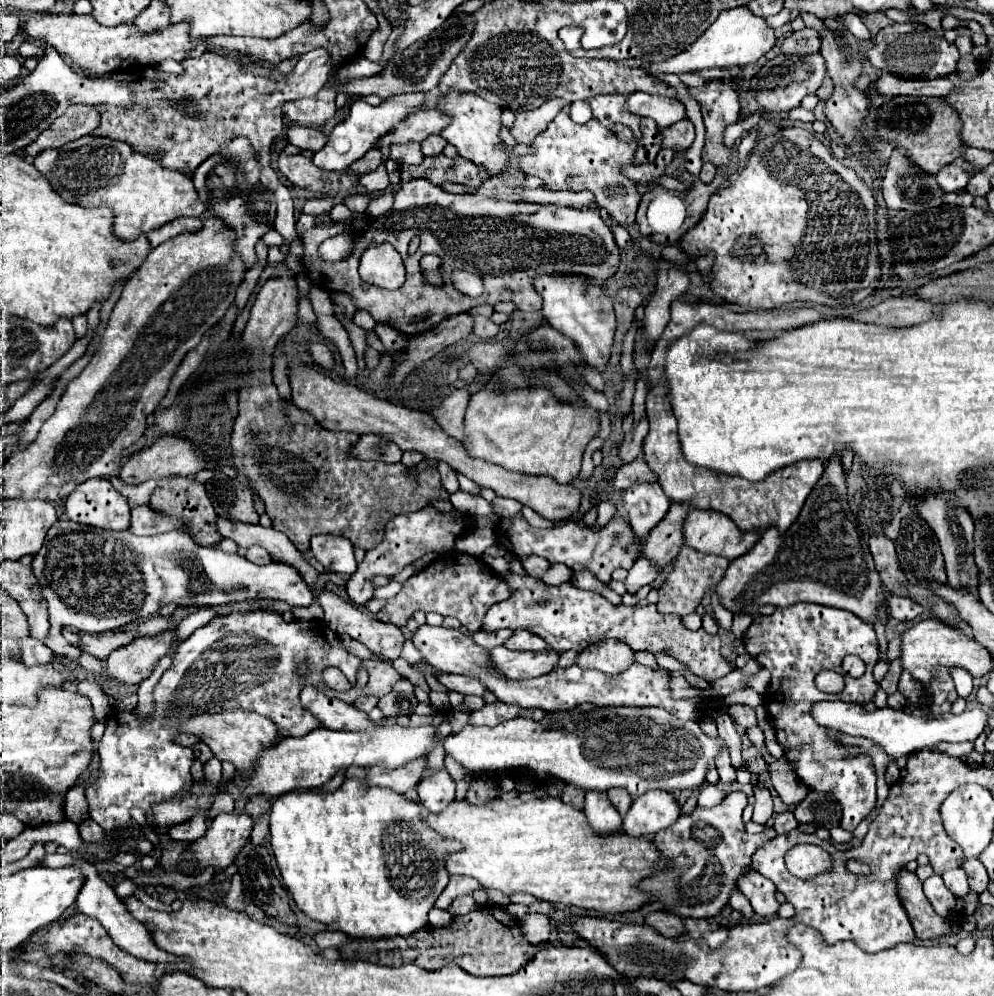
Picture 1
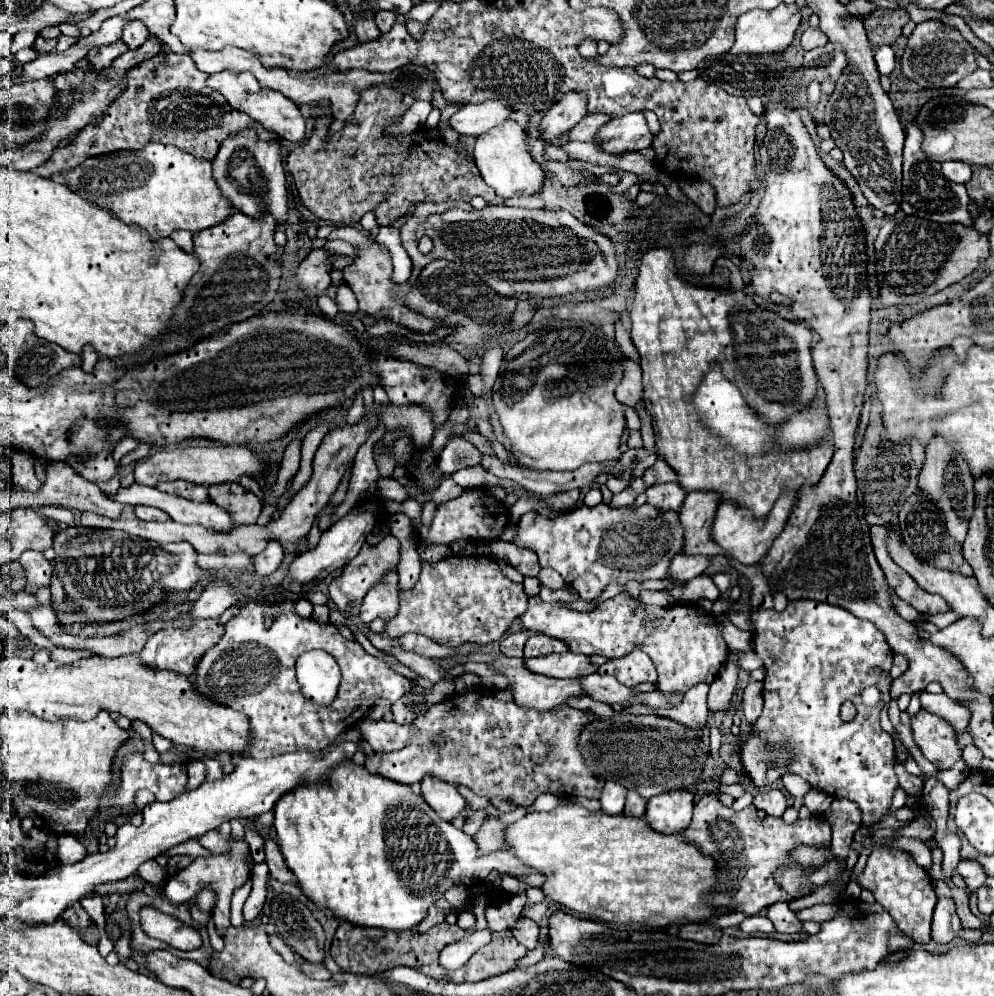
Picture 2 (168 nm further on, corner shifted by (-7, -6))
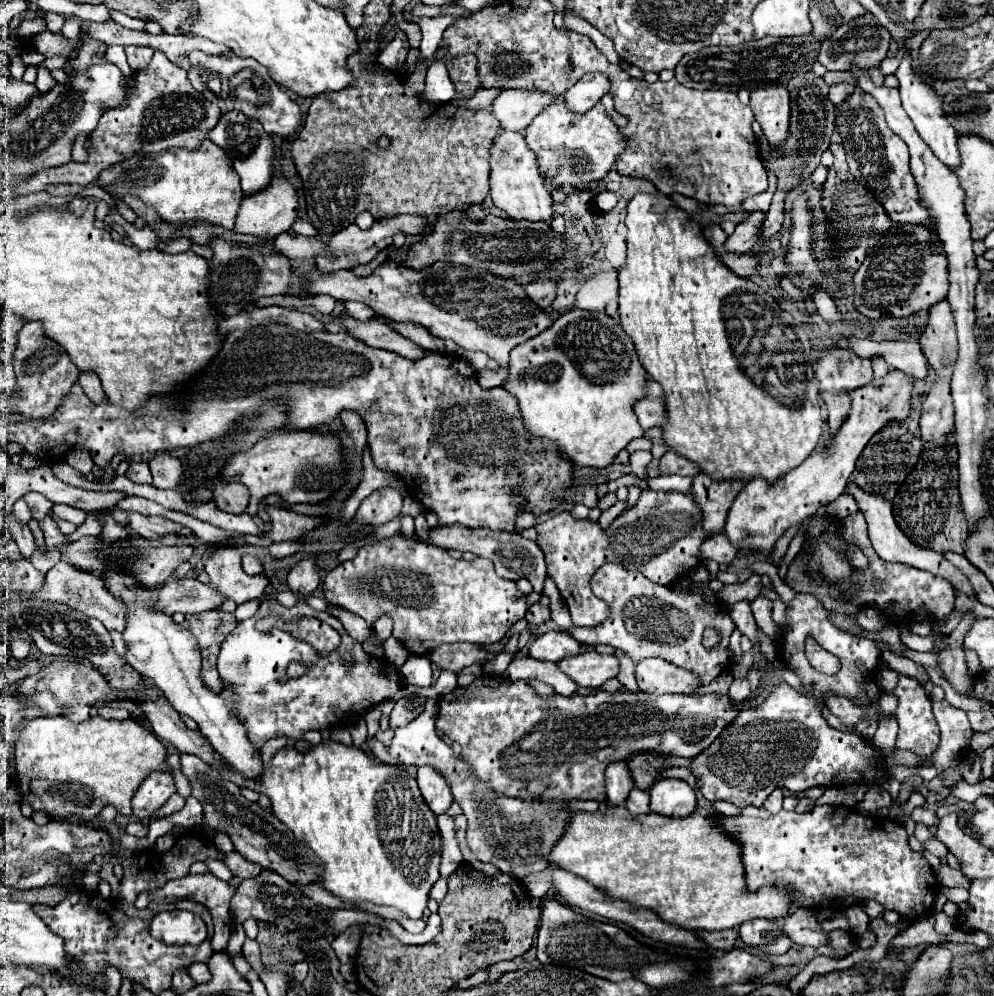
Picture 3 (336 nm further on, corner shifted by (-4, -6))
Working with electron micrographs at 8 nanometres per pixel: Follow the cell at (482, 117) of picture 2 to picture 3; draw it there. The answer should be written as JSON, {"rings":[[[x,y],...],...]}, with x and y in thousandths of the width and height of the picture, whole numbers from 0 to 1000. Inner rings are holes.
{"rings":[[[512,89],[498,97],[494,113],[504,123],[504,130],[526,132],[536,121],[536,117],[556,101],[558,101],[556,95]]]}

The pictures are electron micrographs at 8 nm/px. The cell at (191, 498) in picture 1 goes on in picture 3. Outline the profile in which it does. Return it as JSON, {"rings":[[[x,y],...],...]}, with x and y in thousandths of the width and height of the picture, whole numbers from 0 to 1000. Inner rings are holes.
{"rings":[[[160,455],[150,463],[154,475],[154,489],[158,491],[178,491],[182,489],[182,465],[168,455]]]}

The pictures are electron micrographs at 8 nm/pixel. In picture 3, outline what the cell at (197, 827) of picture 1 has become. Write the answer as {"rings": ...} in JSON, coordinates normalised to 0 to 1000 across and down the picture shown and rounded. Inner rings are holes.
{"rings":[[[232,854],[232,856],[226,856],[226,868],[234,874],[234,883],[230,885],[232,889],[240,889],[244,883],[251,883],[251,881],[257,881],[263,877],[263,870],[259,870],[257,866],[251,866],[246,864],[240,856]]]}

